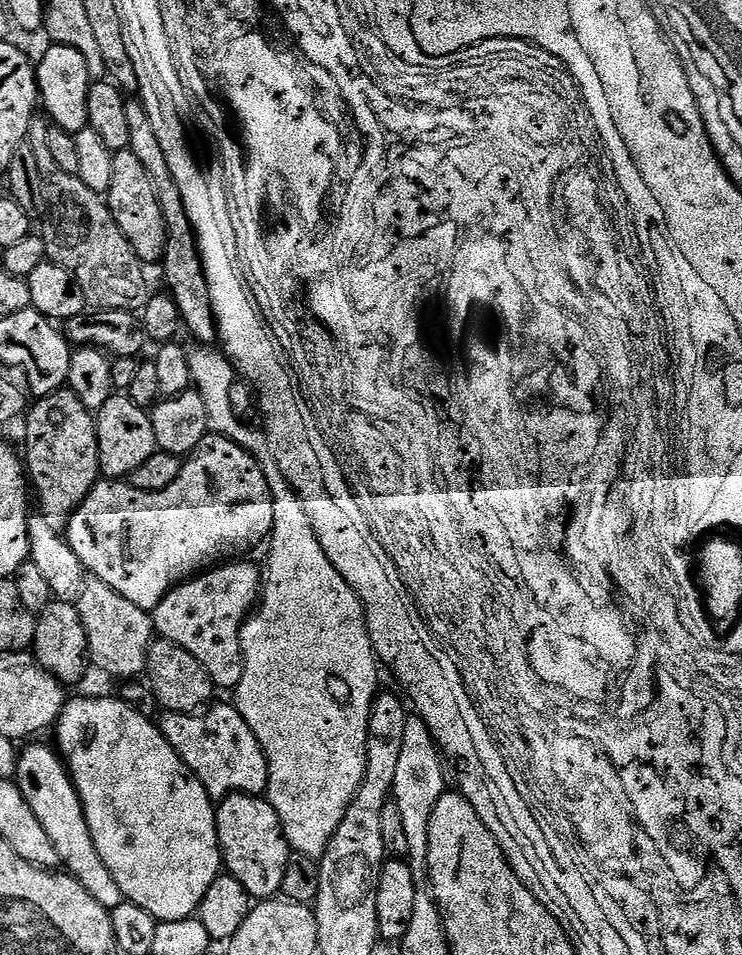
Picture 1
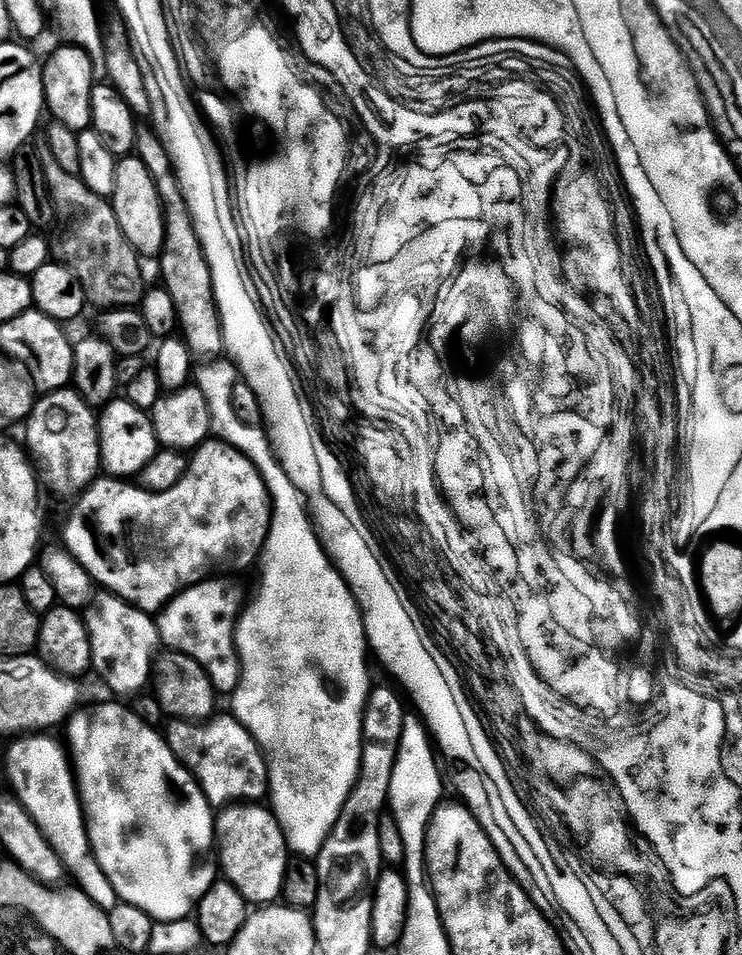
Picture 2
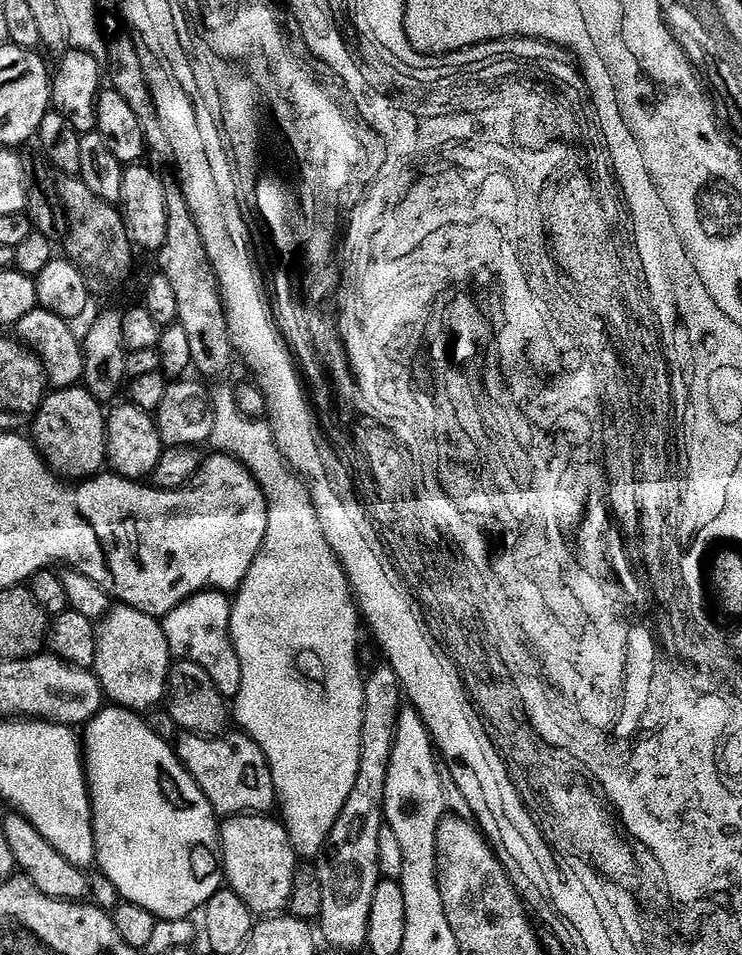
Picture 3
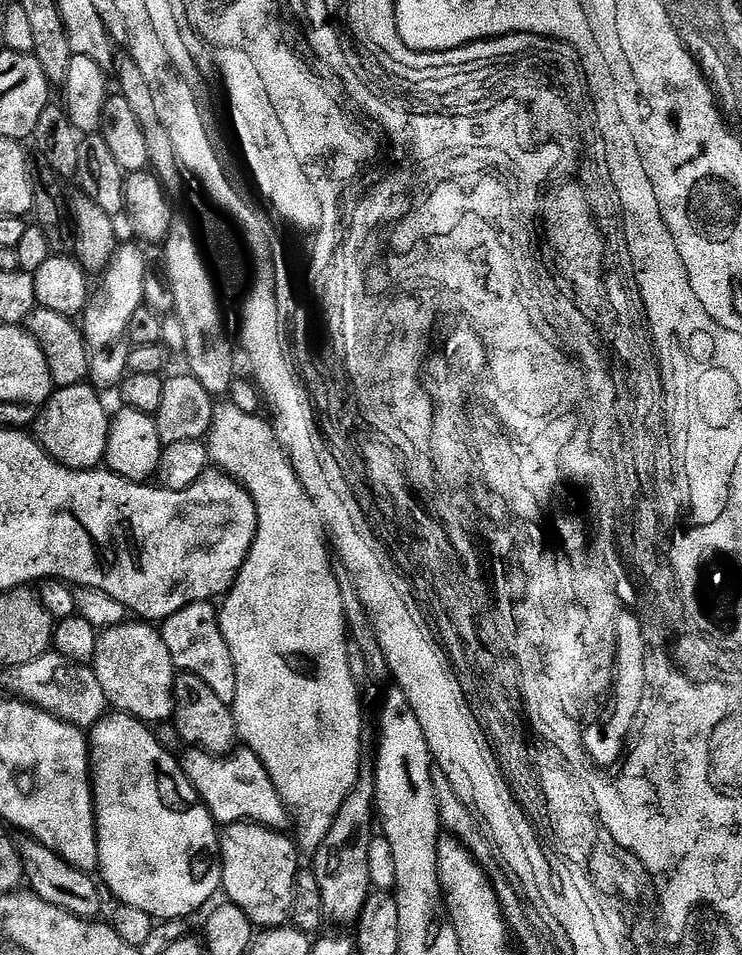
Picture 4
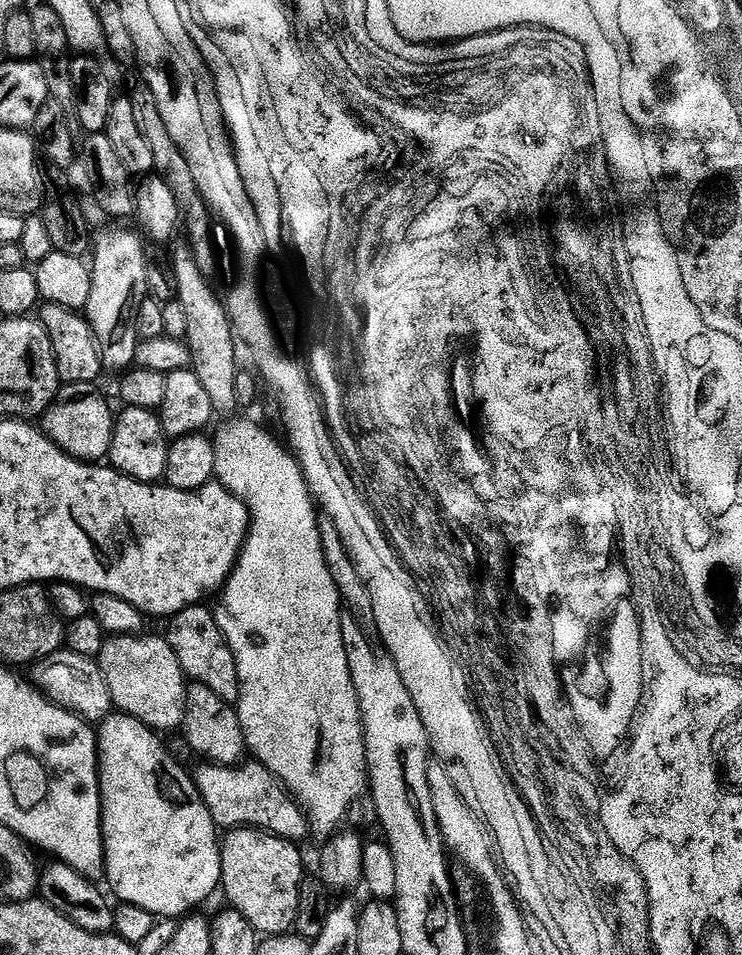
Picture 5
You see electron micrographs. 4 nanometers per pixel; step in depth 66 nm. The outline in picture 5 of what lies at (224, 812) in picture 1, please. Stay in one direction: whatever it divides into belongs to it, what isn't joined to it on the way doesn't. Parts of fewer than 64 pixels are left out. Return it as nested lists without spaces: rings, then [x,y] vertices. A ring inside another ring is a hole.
[[[233,828],[223,837],[220,850],[220,878],[222,892],[228,895],[227,903],[256,928],[257,933],[265,937],[286,936],[295,929],[300,910],[300,892],[306,883],[304,860],[295,843],[274,836],[259,828]]]

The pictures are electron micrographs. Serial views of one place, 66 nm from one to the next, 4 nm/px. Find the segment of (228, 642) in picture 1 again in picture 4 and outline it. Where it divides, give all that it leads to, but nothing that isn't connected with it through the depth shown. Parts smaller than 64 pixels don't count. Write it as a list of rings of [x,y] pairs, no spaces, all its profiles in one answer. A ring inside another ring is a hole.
[[[215,603],[191,604],[178,610],[163,621],[162,635],[166,650],[170,650],[170,658],[180,672],[202,678],[202,682],[206,682],[206,686],[210,686],[210,690],[214,690],[214,694],[218,694],[218,698],[229,706],[234,702],[238,694],[234,658],[220,629],[220,614]]]

